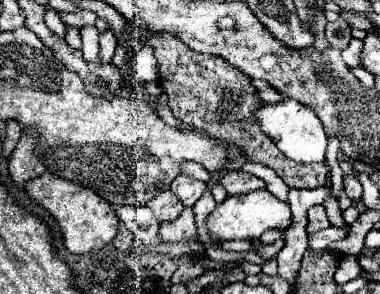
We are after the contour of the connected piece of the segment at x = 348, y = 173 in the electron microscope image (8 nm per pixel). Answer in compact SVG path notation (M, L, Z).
M342 161L340 167L344 169L344 191L346 191L346 195L350 197L350 201L356 205L356 203L362 201L362 185L360 185L360 181L356 179L356 175L354 175L354 171L352 171L352 165L350 165L348 161Z

